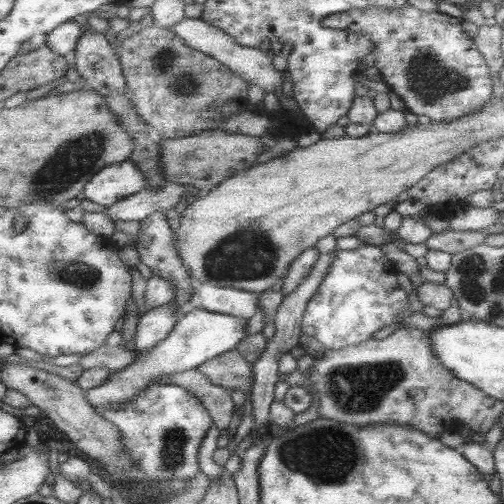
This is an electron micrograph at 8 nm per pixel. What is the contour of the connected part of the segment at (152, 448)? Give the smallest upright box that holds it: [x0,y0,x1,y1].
[94,383,213,492]

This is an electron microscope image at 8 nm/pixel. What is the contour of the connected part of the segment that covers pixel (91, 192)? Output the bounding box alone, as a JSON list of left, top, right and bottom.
[83,160,147,207]

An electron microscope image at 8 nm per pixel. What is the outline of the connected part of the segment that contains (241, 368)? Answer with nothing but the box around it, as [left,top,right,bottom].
[196,350,253,392]

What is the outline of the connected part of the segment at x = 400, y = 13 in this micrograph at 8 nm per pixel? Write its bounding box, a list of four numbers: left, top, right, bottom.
[322,4,493,122]

